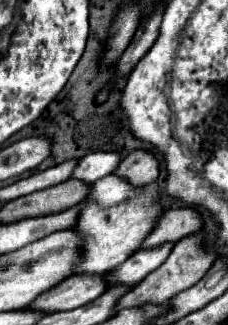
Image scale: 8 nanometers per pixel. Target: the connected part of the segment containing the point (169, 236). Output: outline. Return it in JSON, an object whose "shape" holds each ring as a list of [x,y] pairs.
{"shape":[[[187,206],[187,208],[173,208],[163,214],[159,220],[159,226],[153,230],[153,234],[143,242],[141,248],[153,248],[165,242],[177,242],[187,234],[199,232],[203,226],[201,214]]]}

